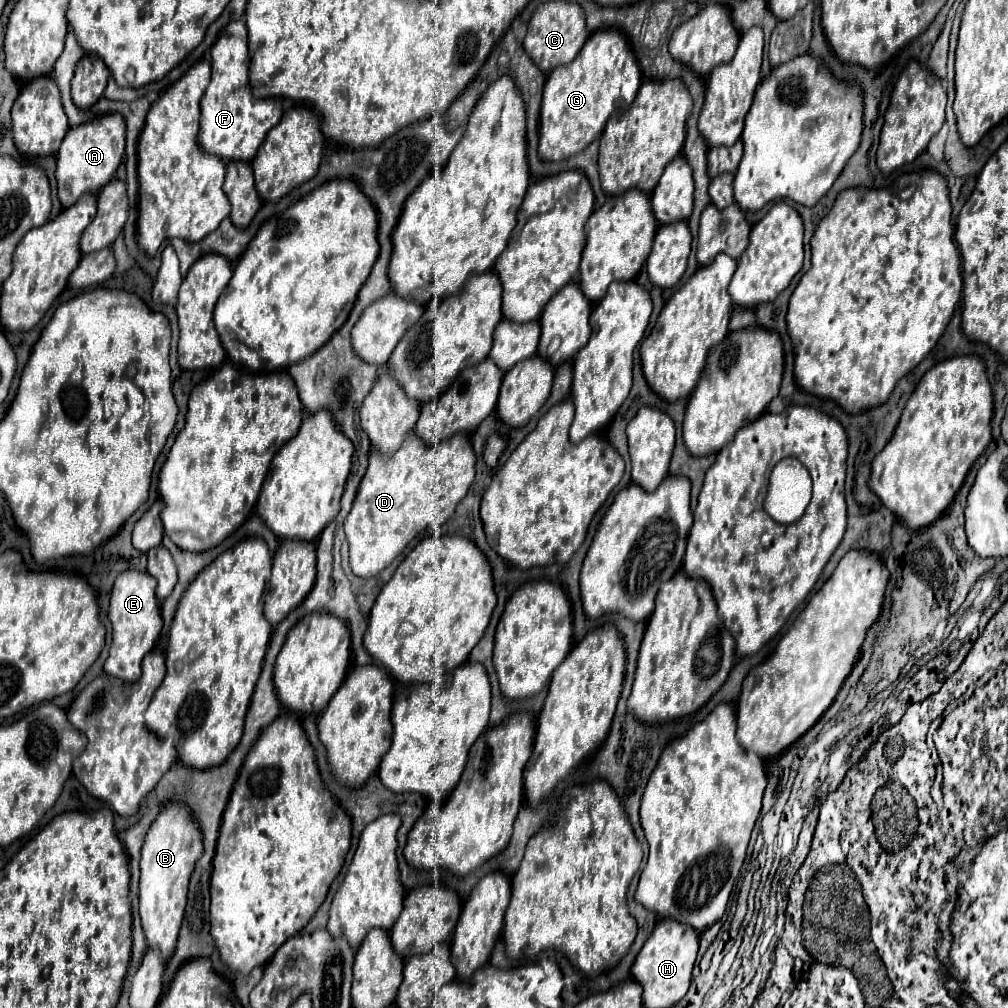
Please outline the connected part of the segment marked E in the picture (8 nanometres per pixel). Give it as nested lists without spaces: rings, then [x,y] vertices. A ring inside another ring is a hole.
[[[124,571],[116,577],[112,593],[110,593],[110,609],[108,617],[112,621],[112,647],[110,655],[104,663],[104,671],[112,677],[118,677],[122,681],[136,681],[142,673],[140,663],[146,653],[154,649],[154,643],[162,629],[162,615],[160,615],[160,603],[156,601],[156,581],[148,577],[148,573],[142,571]]]

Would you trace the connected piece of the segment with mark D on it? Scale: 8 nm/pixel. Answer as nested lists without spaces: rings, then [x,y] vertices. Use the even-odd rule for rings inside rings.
[[[410,433],[392,457],[370,453],[366,475],[358,487],[352,511],[344,521],[354,575],[366,579],[378,575],[420,531],[444,525],[452,517],[456,505],[466,497],[468,487],[474,481],[474,467],[476,455],[464,433],[458,433],[432,449],[428,449],[416,433]]]

